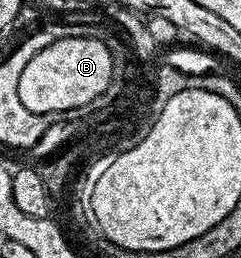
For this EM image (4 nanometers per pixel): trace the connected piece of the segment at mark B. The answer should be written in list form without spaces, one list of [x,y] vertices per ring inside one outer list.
[[[59,39],[51,43],[51,47],[39,51],[39,55],[23,67],[17,94],[19,99],[23,99],[23,107],[27,107],[27,111],[65,115],[103,95],[114,72],[111,51],[99,39]]]

